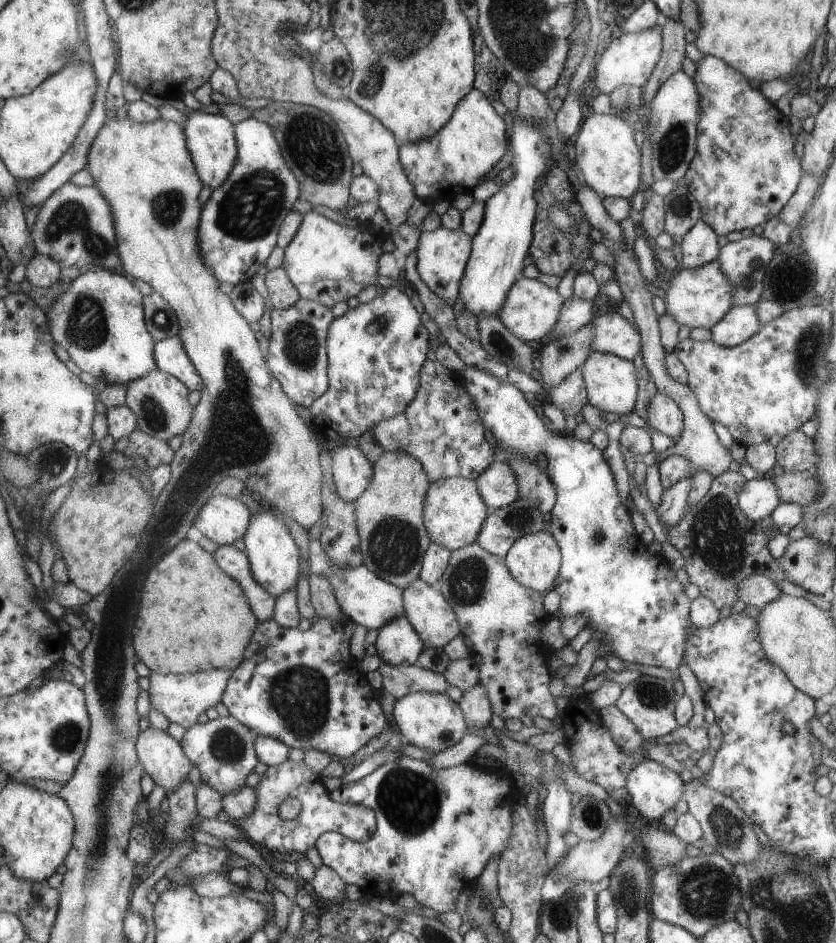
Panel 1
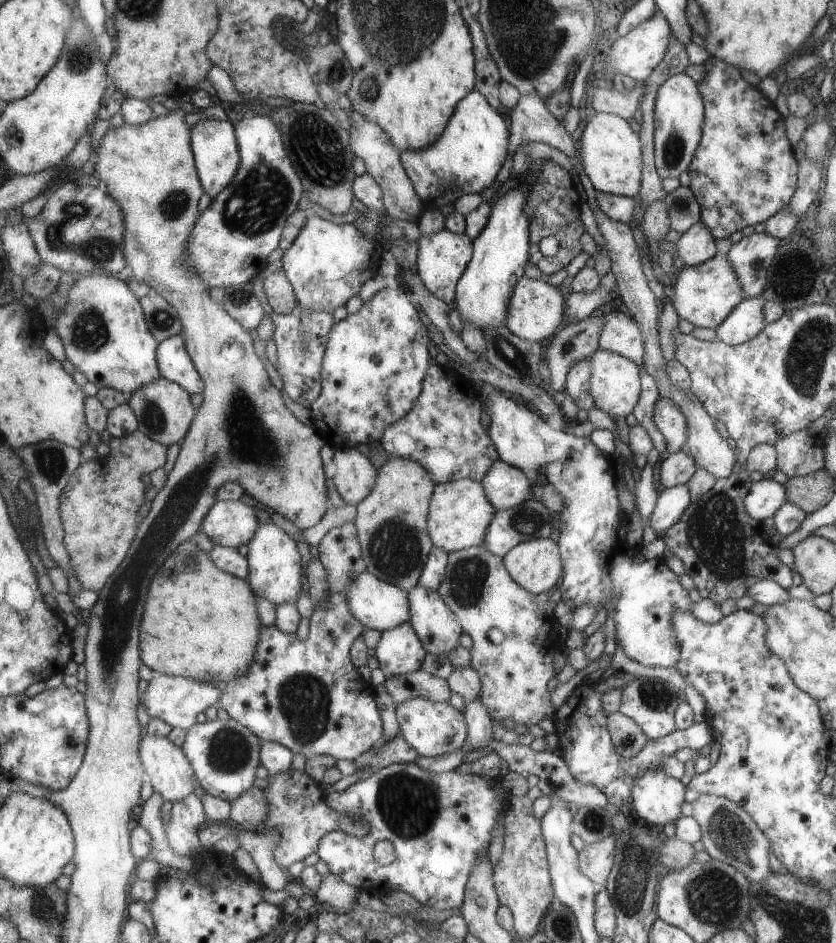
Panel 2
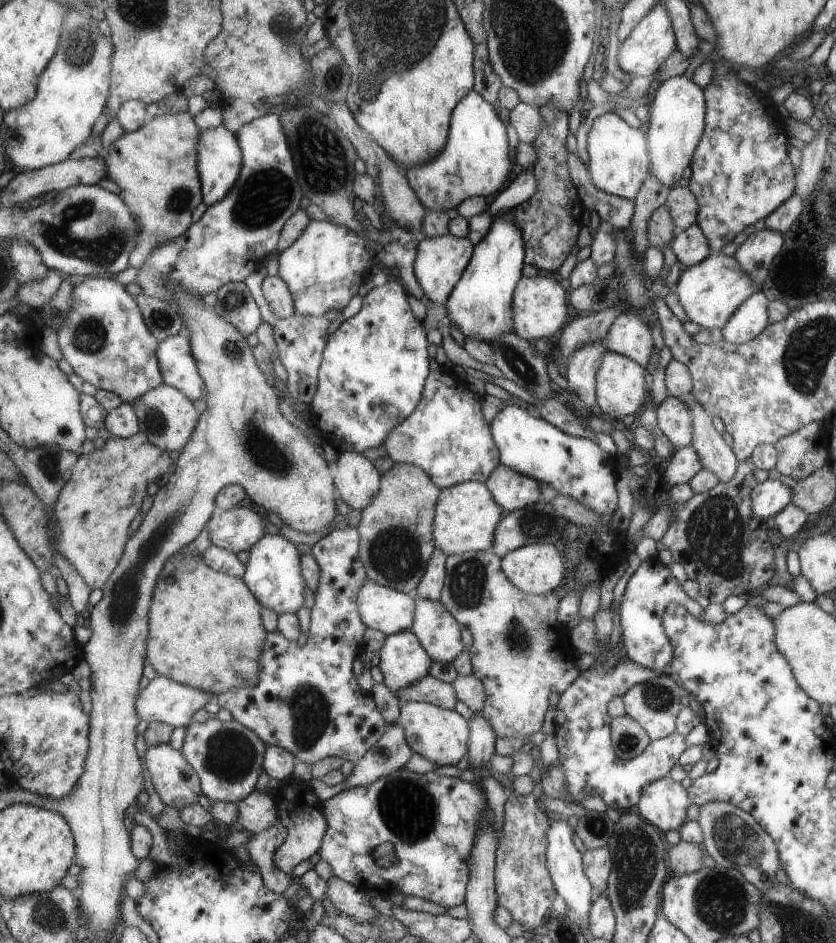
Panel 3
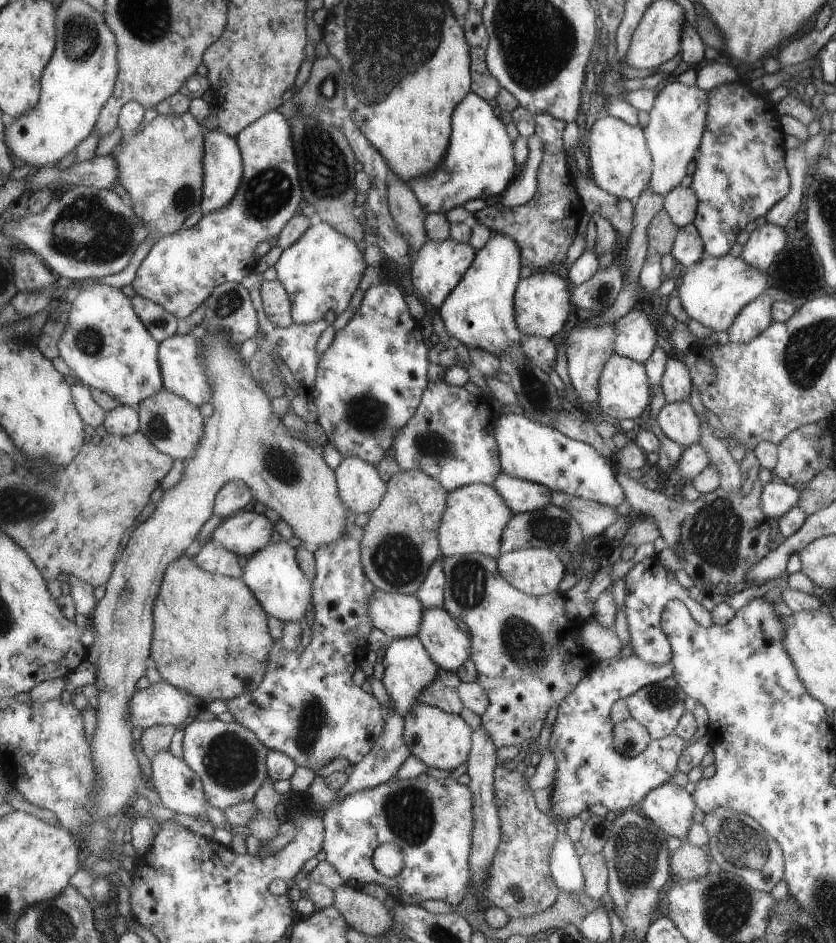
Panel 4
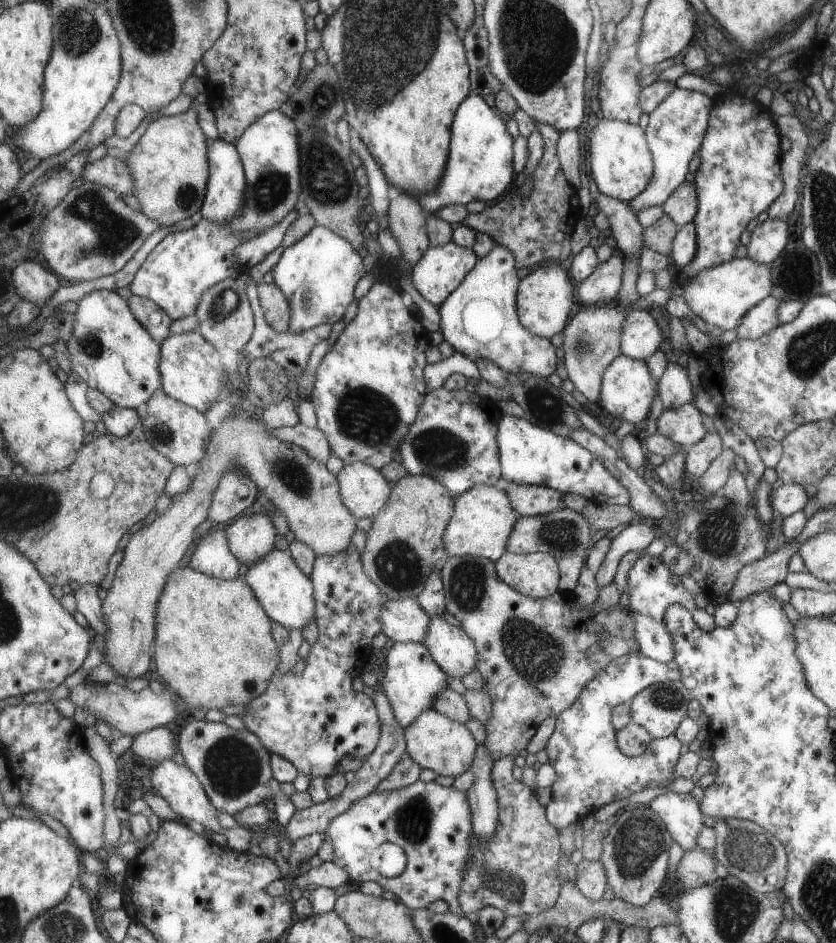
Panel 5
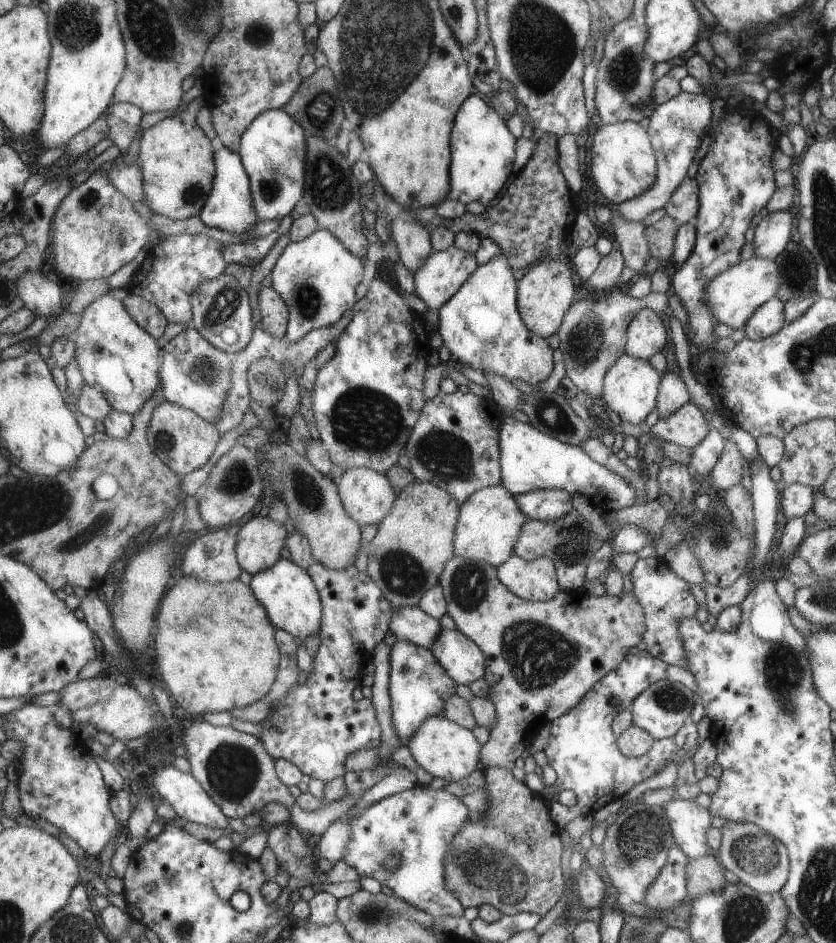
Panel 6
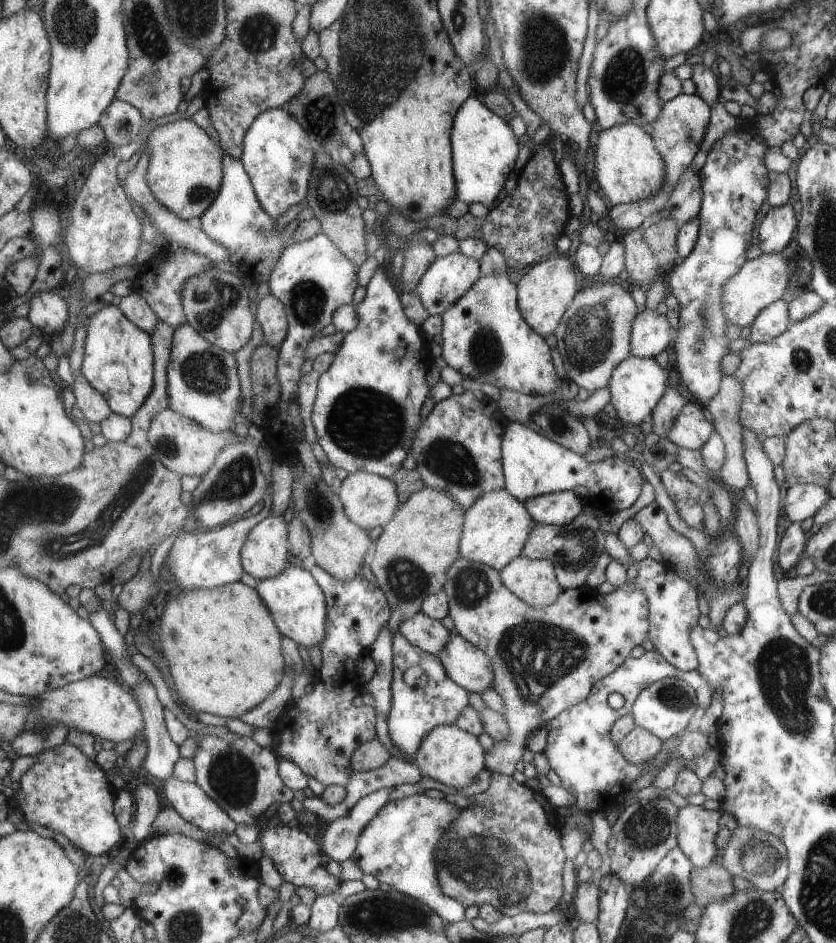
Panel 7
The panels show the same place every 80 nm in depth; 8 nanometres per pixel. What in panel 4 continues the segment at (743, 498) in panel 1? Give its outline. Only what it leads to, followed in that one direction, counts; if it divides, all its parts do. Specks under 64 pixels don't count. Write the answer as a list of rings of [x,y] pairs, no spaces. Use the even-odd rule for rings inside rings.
[[[765,482],[760,493],[760,510],[765,518],[779,519],[796,505],[799,492],[783,482]]]

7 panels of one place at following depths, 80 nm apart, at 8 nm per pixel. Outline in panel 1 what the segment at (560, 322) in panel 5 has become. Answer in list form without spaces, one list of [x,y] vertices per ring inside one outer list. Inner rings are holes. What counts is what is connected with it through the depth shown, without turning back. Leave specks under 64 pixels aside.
[[[521,277],[509,291],[499,316],[513,334],[525,342],[545,342],[561,316],[565,299],[538,279]]]

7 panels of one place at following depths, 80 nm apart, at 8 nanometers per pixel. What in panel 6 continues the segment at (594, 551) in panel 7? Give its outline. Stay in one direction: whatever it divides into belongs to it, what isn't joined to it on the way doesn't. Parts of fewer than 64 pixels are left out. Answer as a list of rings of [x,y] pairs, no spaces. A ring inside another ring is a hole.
[[[573,510],[569,515],[556,521],[530,519],[521,529],[519,540],[514,546],[514,554],[528,561],[539,557],[553,559],[562,588],[566,591],[575,591],[581,590],[585,584],[588,566],[597,551],[596,545],[597,539],[591,532],[591,522]]]

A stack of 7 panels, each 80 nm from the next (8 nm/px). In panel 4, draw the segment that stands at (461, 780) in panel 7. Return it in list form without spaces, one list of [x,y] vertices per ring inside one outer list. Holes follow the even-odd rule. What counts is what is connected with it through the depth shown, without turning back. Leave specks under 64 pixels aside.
[[[418,703],[405,714],[405,742],[412,756],[421,758],[429,768],[449,771],[467,764],[472,752],[474,730],[457,714],[447,713],[439,708]]]

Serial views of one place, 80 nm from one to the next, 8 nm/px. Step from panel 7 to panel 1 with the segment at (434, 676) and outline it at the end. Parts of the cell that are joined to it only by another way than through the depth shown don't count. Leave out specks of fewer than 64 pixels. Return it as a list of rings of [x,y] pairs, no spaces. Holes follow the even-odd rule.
[[[406,615],[390,620],[378,631],[375,647],[381,662],[392,665],[415,665],[426,649],[420,633]]]

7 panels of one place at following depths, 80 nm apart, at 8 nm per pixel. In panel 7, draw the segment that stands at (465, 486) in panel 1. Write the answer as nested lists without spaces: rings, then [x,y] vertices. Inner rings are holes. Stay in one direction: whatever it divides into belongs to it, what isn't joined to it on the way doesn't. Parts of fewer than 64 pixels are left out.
[[[507,488],[493,490],[480,497],[471,508],[466,509],[465,520],[460,544],[462,558],[492,566],[499,572],[521,558],[537,524],[525,502],[513,496]]]

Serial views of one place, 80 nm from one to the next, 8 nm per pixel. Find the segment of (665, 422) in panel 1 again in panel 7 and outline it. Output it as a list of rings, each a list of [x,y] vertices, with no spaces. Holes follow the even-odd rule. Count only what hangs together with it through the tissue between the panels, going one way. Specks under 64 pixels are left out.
[[[696,401],[686,402],[674,418],[666,437],[678,447],[697,452],[715,430],[712,422],[703,415],[702,408]]]

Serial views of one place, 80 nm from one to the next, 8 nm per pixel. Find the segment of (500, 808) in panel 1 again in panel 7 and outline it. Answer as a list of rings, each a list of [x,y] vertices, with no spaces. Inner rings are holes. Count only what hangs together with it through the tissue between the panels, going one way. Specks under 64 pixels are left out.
[[[425,793],[389,800],[361,833],[357,850],[351,859],[359,863],[367,874],[389,884],[392,890],[397,889],[428,904],[445,921],[456,923],[465,920],[466,906],[461,901],[445,896],[441,890],[435,862],[436,846],[462,810],[455,803],[447,802],[444,796],[436,799]]]

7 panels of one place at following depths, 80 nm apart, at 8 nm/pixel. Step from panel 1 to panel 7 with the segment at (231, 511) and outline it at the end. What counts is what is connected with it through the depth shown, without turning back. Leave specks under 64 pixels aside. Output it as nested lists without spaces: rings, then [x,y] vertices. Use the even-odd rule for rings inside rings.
[[[264,516],[250,533],[241,553],[247,573],[261,581],[280,575],[292,564],[289,525],[282,516]]]

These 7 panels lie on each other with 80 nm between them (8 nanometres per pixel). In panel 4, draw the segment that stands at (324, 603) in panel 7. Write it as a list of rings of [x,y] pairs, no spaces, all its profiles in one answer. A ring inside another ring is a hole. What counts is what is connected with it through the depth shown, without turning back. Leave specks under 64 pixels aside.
[[[269,542],[260,552],[253,554],[244,567],[242,580],[252,589],[264,610],[270,616],[279,618],[283,623],[300,622],[311,608],[314,584],[305,576],[297,557],[297,548],[288,542]]]

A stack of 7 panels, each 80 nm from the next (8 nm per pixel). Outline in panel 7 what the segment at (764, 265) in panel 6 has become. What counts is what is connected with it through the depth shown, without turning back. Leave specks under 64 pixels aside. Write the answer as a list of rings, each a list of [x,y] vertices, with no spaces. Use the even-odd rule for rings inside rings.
[[[779,251],[762,253],[757,258],[748,260],[722,285],[721,300],[725,318],[729,319],[730,324],[736,324],[739,328],[750,326],[759,312],[781,298],[783,290],[787,288],[789,276],[791,276],[789,264]]]

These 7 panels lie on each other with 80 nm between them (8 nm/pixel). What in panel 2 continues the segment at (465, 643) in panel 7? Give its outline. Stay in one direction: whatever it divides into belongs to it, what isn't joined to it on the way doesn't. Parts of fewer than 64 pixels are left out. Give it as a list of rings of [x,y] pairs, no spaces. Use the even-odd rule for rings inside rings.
[[[417,585],[408,592],[410,623],[425,645],[436,655],[447,655],[459,645],[464,628],[454,610],[437,591]]]

